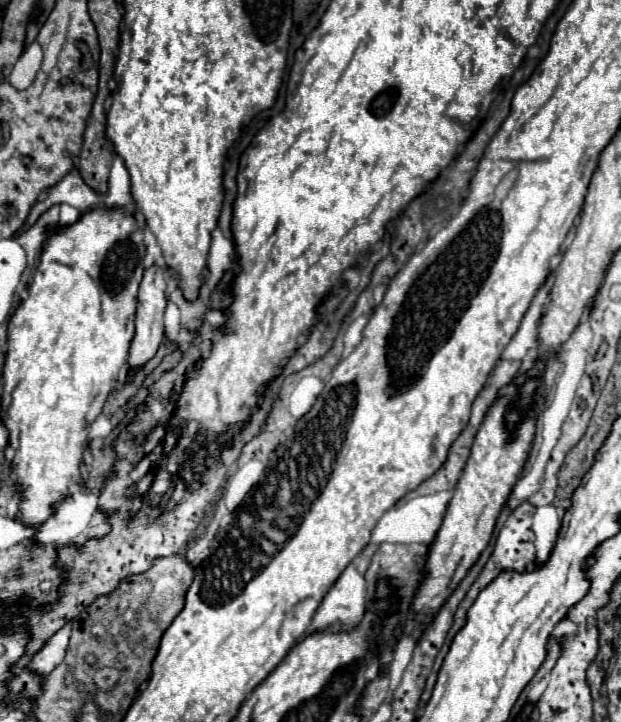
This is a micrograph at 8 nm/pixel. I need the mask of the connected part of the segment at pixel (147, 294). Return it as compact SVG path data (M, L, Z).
M157 265L145 271L139 287L139 303L135 311L135 337L129 347L129 377L133 377L149 359L155 357L159 345L163 343L163 311L165 311L165 271Z

